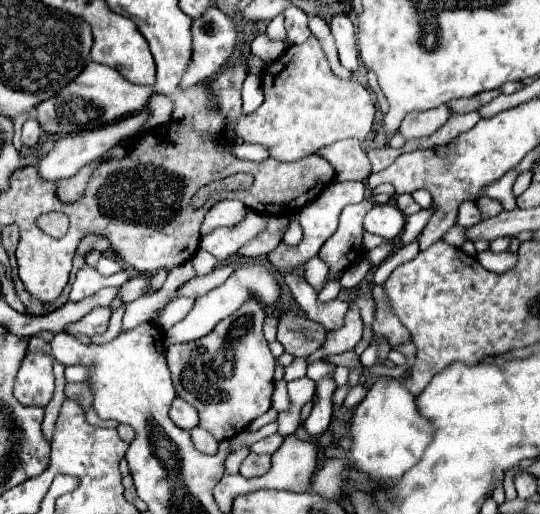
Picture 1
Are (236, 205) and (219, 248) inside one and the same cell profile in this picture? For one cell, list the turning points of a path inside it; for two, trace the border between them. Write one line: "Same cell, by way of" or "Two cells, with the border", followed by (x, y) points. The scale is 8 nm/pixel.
Two cells, with the border (201, 236), (210, 234), (210, 232), (213, 232), (213, 229), (219, 227), (234, 228), (238, 226), (238, 224), (243, 222), (249, 210)

